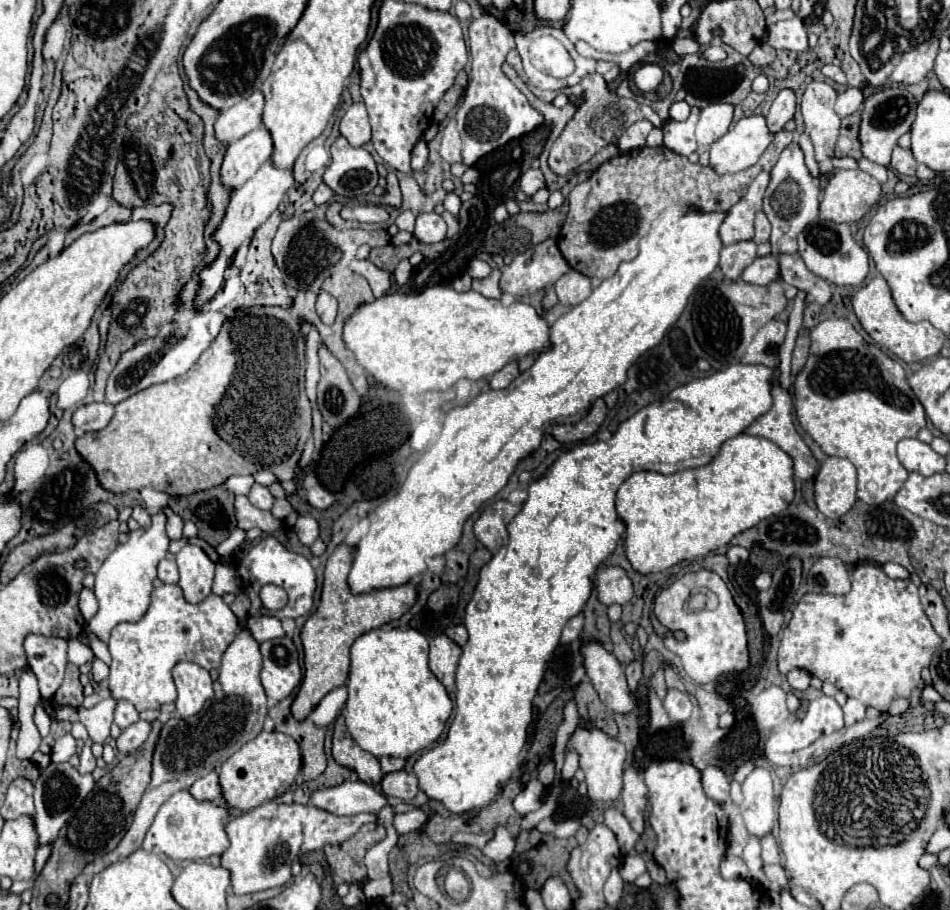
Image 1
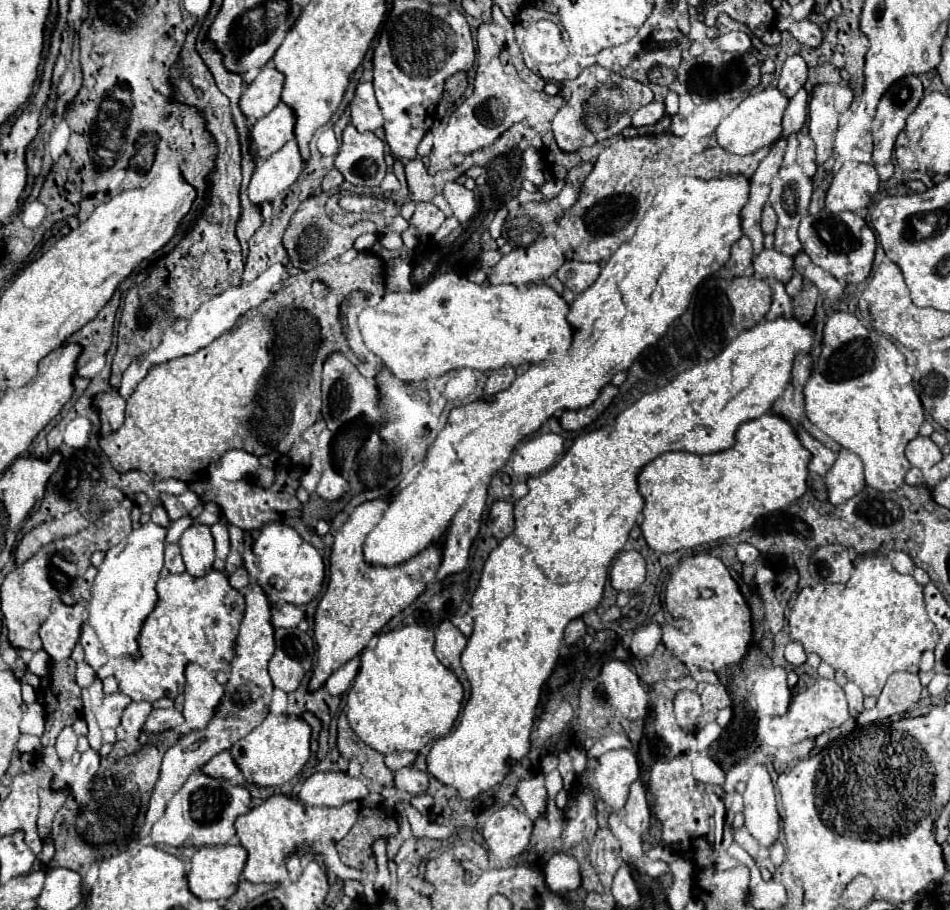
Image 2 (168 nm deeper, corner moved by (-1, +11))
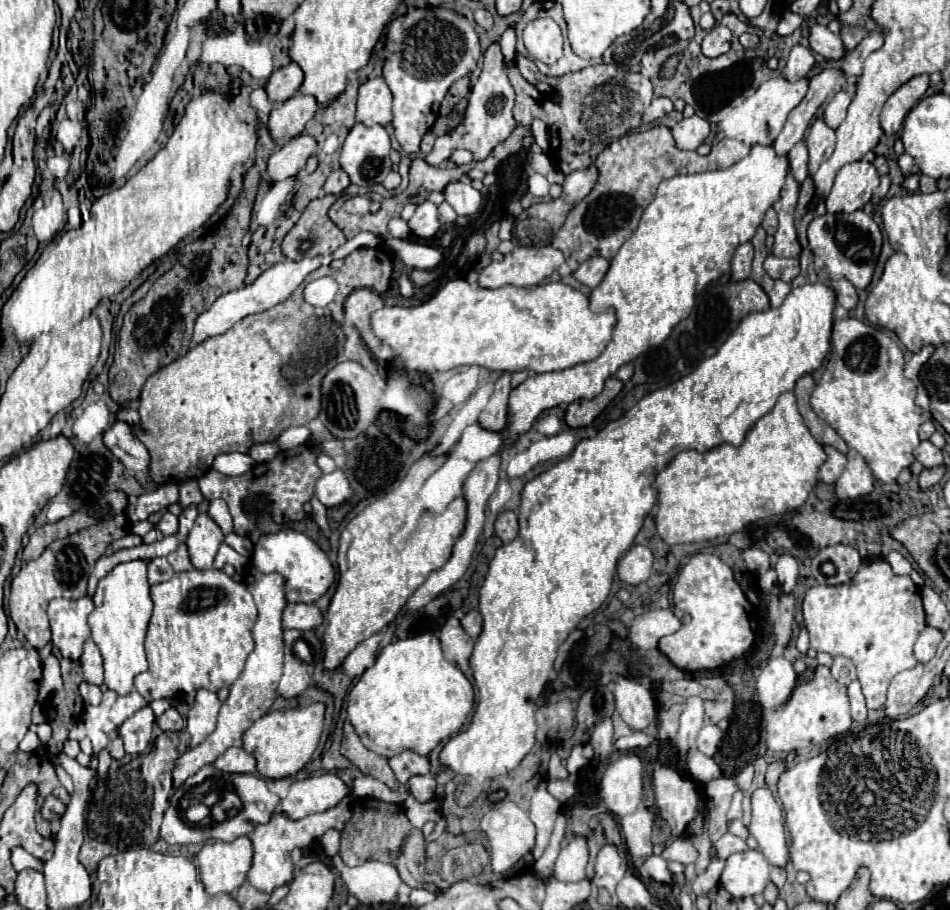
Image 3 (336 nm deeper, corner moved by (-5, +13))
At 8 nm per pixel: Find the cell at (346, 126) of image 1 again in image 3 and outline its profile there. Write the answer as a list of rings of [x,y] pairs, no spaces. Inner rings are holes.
[[[382,77],[368,79],[366,83],[360,85],[360,91],[358,91],[356,121],[366,127],[388,125],[392,121],[390,103],[392,103],[392,93],[384,83],[384,79]]]

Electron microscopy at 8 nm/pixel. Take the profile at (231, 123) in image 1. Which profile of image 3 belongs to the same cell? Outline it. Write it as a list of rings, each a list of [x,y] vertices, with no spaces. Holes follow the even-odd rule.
[[[296,63],[276,69],[266,83],[268,101],[282,103],[282,101],[290,99],[298,91],[298,85],[302,85],[302,69]]]

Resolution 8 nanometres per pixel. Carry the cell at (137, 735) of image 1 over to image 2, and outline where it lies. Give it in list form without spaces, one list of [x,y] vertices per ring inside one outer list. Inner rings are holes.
[[[170,707],[170,709],[152,709],[152,713],[148,715],[148,719],[144,723],[144,731],[146,733],[158,733],[158,731],[170,729],[174,725],[180,725],[182,721],[184,721],[182,713],[176,707]]]

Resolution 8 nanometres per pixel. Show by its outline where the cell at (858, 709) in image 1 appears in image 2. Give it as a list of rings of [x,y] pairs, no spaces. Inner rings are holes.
[[[846,683],[846,685],[844,685],[844,693],[846,693],[848,705],[850,705],[850,715],[856,717],[856,715],[864,709],[864,705],[862,705],[864,693],[862,693],[862,689],[860,689],[856,683]]]

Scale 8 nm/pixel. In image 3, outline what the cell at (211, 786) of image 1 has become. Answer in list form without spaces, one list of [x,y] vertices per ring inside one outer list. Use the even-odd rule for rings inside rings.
[[[240,745],[226,749],[216,761],[214,767],[224,773],[256,773],[256,761]]]

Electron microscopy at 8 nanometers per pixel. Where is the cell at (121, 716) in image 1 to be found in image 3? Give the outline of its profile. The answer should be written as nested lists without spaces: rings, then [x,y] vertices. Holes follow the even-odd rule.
[[[150,705],[138,709],[130,719],[120,725],[120,735],[124,739],[126,753],[140,755],[148,747],[152,733],[154,733],[154,711]]]

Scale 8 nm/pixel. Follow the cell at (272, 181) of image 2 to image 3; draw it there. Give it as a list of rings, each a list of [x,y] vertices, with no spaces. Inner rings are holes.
[[[298,135],[290,139],[284,147],[280,147],[268,159],[268,175],[274,181],[284,181],[288,177],[298,175],[298,171],[306,165],[306,159],[316,151],[316,141],[308,135]]]

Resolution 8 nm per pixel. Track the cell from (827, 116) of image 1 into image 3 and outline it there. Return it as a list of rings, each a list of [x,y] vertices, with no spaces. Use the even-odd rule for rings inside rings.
[[[818,117],[806,137],[806,145],[808,145],[808,153],[810,153],[810,175],[814,175],[818,171],[818,167],[822,165],[822,161],[826,161],[832,151],[834,151],[834,143],[836,143],[836,133],[832,127],[828,127],[824,123],[824,117]]]

